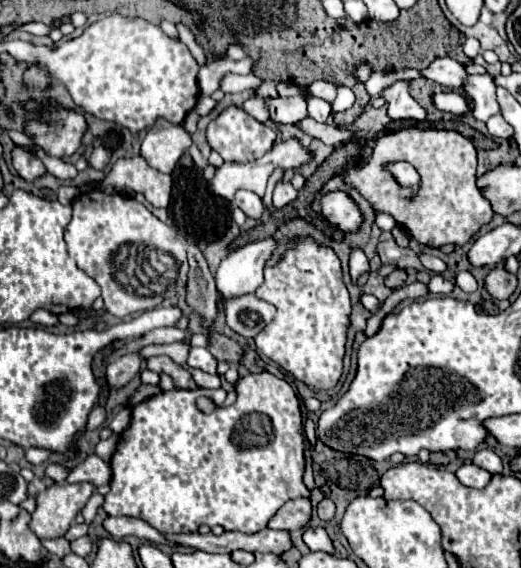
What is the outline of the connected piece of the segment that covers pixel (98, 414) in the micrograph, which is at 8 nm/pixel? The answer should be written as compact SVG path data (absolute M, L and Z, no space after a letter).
M96 405L89 414L87 424L83 432L92 431L99 428L104 423L106 418L107 414L104 407Z

